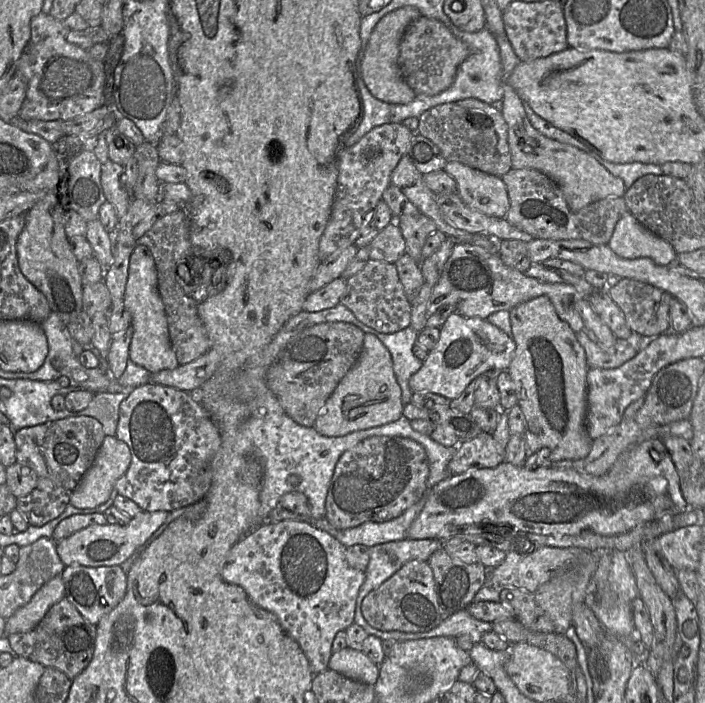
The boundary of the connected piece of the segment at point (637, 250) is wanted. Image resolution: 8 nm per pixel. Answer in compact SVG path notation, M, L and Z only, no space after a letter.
M629 212L616 223L607 245L622 258L647 257L658 265L676 263L677 253L673 247L666 240L646 229Z

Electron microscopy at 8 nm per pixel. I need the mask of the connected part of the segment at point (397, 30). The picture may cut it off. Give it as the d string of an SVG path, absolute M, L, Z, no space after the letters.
M413 6L398 8L382 17L373 28L361 61L360 75L370 93L388 104L408 104L416 97L405 81L399 65L399 45L409 24L421 16Z

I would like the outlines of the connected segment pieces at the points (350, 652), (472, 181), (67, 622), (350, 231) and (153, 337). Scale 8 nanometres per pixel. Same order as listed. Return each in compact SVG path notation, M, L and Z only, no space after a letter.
M349 647L332 653L328 669L368 685L374 685L379 675L379 665L374 664L361 650Z
M452 161L444 170L454 178L458 195L470 208L488 216L506 217L510 201L501 177Z
M64 597L54 604L38 625L29 632L7 636L13 651L20 657L54 667L71 681L90 663L96 639L96 626L87 621Z
M386 123L371 129L354 145L343 146L338 154L338 177L329 221L319 240L321 259L355 243L384 190L391 184L391 174L406 155L413 136L403 123Z
M141 244L136 246L130 257L124 306L131 314L133 327L129 348L130 360L152 374L176 369L179 363L171 346L165 305L158 290L157 268L150 250Z

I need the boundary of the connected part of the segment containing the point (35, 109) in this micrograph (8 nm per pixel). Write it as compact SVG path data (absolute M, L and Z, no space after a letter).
M40 12L32 18L30 37L16 63L16 71L26 80L26 93L18 112L18 116L23 120L65 121L89 113L107 103L103 61L91 57L87 49L69 43L66 40L69 31L63 21L53 18L49 13Z

